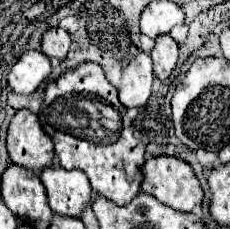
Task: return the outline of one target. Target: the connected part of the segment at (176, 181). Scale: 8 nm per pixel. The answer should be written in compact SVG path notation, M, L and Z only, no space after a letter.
M167 154L151 156L141 166L141 174L141 190L155 196L159 202L181 212L191 212L201 204L203 190L185 160Z

